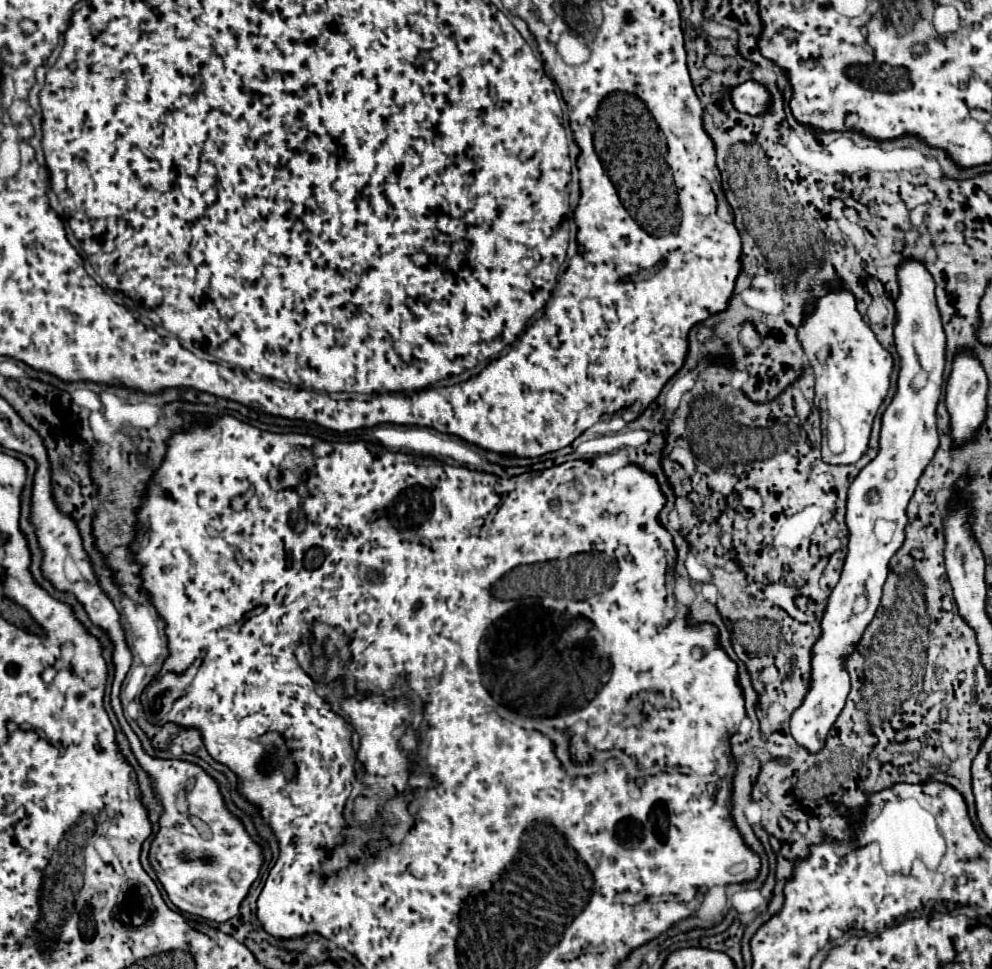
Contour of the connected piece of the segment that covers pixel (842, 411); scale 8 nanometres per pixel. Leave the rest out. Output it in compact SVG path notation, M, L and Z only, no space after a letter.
M842 285L818 299L814 311L804 319L798 337L816 377L814 405L822 415L822 459L830 465L852 465L868 451L876 411L890 387L892 355L878 343L856 311L854 295Z

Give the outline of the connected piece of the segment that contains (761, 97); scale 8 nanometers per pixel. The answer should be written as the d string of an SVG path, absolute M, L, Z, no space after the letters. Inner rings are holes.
M746 81L730 89L730 101L740 113L758 115L770 107L770 93L756 81Z

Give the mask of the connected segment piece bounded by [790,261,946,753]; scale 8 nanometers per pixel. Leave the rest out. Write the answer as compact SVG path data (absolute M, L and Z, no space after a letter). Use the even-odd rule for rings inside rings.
M908 261L898 269L900 297L896 301L898 321L894 327L896 349L900 355L900 375L898 391L884 411L882 431L880 431L880 453L872 463L868 463L860 475L854 479L848 491L848 511L846 525L850 531L848 557L844 563L842 577L834 587L828 607L822 619L822 637L812 647L812 683L804 703L794 711L790 719L792 737L808 751L818 753L826 745L826 735L830 725L834 725L838 713L842 711L848 691L850 677L844 671L844 657L854 651L864 629L872 621L880 597L882 585L888 575L888 561L904 543L906 527L906 505L918 485L918 479L934 451L938 449L936 433L936 405L942 393L944 367L946 367L946 333L942 327L940 311L934 297L934 279L926 273L924 265L918 261ZM878 519L896 523L894 539L890 543L880 543L874 535L874 525Z

